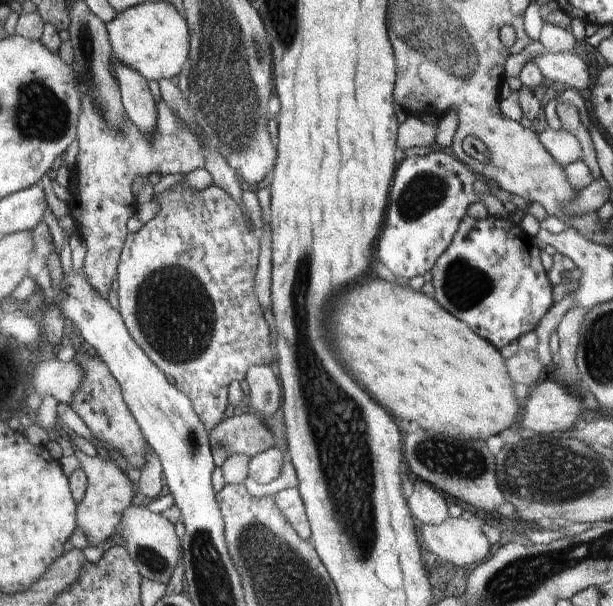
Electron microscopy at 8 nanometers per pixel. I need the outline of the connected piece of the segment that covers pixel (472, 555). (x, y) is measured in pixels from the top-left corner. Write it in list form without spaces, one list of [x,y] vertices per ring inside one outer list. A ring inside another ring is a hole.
[[[451,515],[441,524],[422,526],[423,542],[439,560],[447,560],[449,566],[465,566],[489,558],[491,543],[485,537],[478,519],[465,520]],[[488,556],[488,557],[487,557]]]

